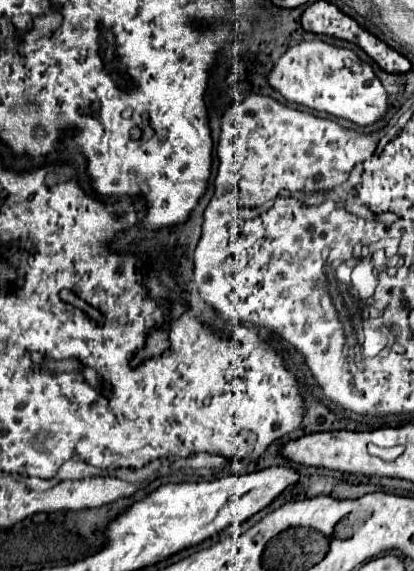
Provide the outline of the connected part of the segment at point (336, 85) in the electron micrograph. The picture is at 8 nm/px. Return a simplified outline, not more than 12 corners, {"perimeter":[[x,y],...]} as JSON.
{"perimeter":[[288,48],[268,82],[290,102],[368,126],[386,90],[352,50]]}

